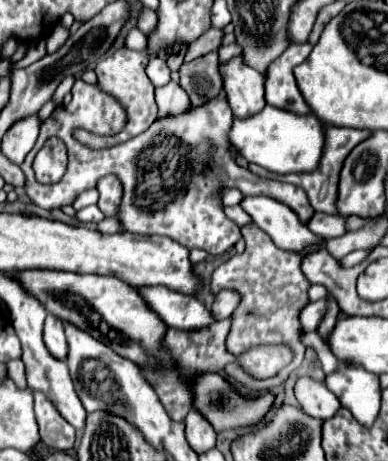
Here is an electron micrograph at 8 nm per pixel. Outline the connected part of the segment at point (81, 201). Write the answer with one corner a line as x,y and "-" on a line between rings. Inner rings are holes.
90,188
90,190
84,190
80,192
80,196
76,196
76,202
72,204
76,210
88,206
88,204
96,204
98,202
98,190
96,188

